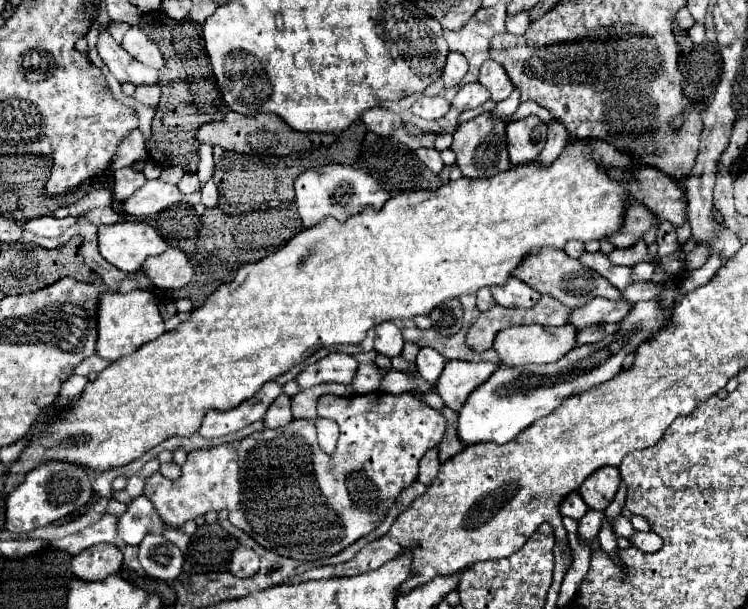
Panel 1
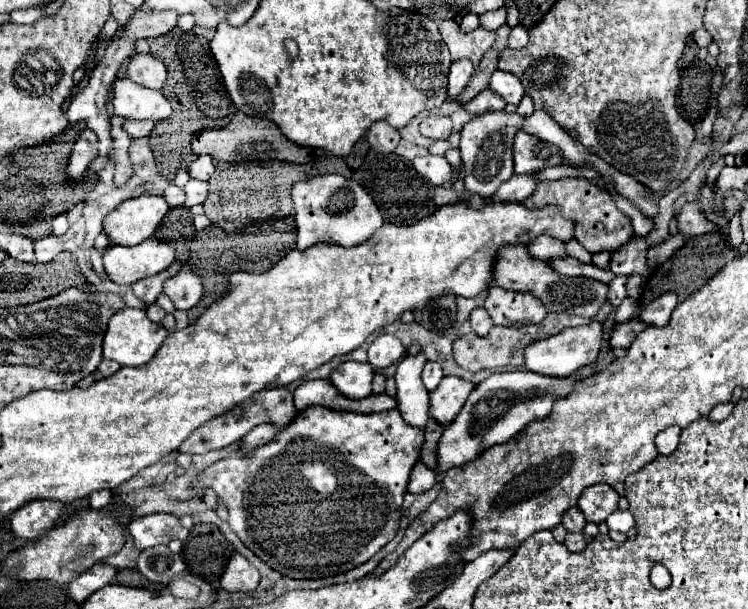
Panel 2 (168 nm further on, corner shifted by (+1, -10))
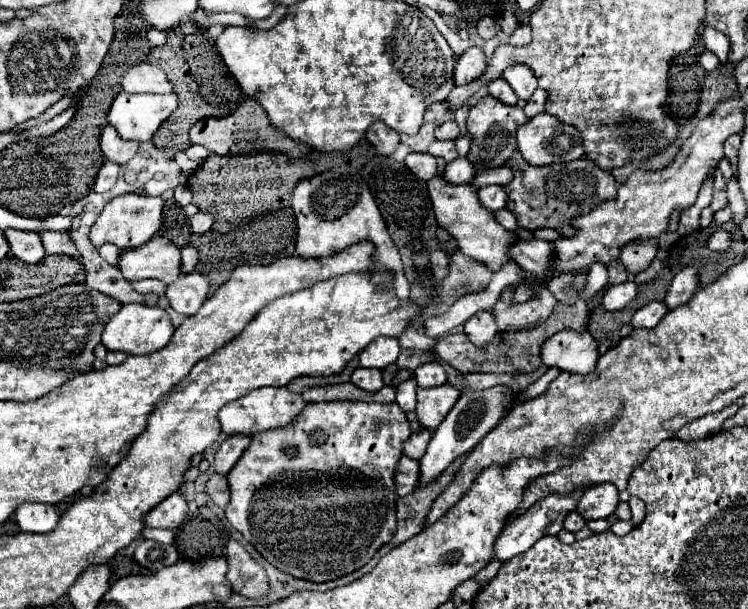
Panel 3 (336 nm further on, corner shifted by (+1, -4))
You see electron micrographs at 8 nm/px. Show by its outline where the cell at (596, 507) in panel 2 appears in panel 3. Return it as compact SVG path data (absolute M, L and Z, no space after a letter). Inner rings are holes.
M602 482L598 486L590 486L578 502L576 512L582 514L584 520L600 520L614 514L618 506L618 490L610 486L610 482Z

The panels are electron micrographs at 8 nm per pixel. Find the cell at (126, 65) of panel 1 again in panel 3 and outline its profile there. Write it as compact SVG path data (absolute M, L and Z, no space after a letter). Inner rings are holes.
M120 92L108 112L108 124L120 138L150 142L160 124L178 108L176 94L124 94Z

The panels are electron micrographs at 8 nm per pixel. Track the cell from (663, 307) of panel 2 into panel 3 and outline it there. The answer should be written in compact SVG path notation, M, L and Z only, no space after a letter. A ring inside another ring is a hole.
M694 268L680 270L668 288L668 294L664 300L666 306L672 310L672 308L678 308L680 304L686 304L688 298L692 298L696 294L698 284L700 284L700 276Z

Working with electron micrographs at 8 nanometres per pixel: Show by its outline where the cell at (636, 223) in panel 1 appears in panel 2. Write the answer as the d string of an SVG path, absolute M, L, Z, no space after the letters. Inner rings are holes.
M560 178L560 180L544 180L538 184L534 194L524 200L528 206L544 206L544 204L558 204L562 214L576 222L574 238L592 254L596 252L616 252L624 244L634 238L632 220L622 214L608 194L606 188L596 184L594 180L586 178ZM624 228L624 230L622 230Z

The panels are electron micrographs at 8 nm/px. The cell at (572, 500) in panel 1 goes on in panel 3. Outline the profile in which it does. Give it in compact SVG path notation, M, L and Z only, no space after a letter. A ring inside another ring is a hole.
M572 512L572 514L568 514L568 516L564 518L564 530L572 532L572 534L576 534L578 530L582 530L584 526L586 526L586 520L584 520L578 512Z

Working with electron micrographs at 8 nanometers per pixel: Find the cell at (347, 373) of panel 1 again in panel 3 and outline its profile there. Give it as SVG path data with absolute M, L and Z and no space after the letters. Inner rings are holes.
M356 368L352 374L352 384L366 392L376 392L384 386L382 372L378 368Z

